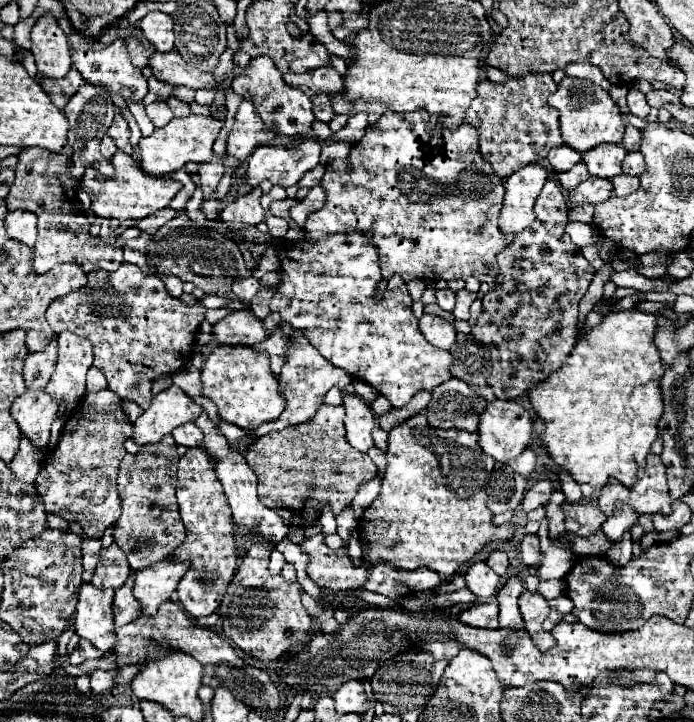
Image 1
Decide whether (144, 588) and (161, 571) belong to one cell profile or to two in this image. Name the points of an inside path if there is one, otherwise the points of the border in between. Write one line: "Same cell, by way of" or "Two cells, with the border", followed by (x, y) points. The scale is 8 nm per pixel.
Same cell, by way of (151, 580)

